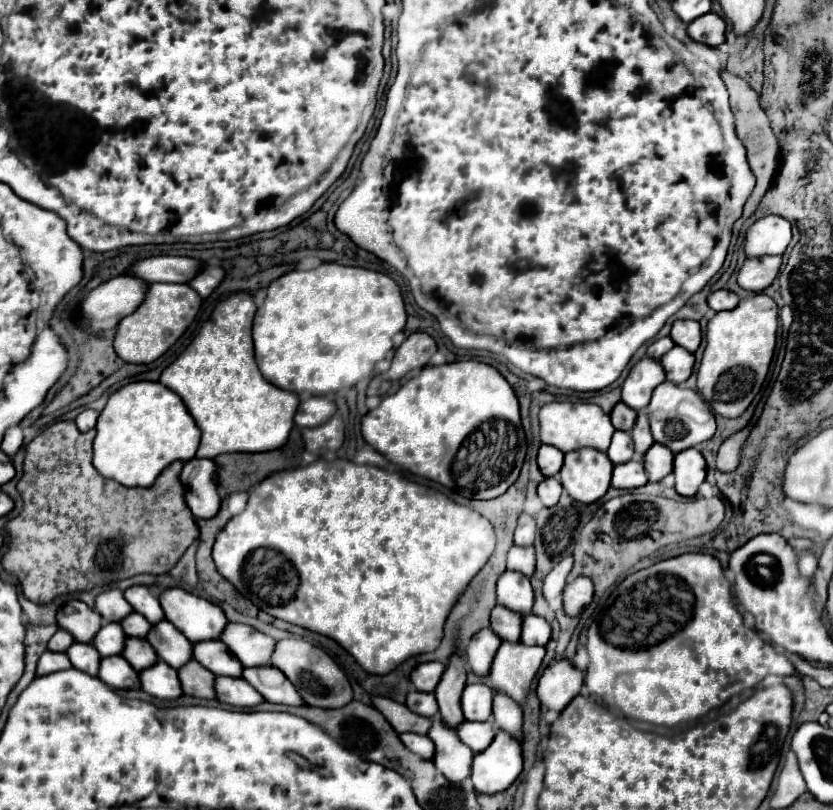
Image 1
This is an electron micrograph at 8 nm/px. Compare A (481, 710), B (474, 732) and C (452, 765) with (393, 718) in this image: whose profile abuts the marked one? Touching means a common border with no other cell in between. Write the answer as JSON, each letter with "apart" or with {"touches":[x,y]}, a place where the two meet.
{"A":"apart","B":"apart","C":{"touches":[431,726]}}

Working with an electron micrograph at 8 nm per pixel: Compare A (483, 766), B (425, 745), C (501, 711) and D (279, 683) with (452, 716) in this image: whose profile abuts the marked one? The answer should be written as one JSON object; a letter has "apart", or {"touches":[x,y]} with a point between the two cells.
{"A":"apart","B":"apart","C":"apart","D":"apart"}

